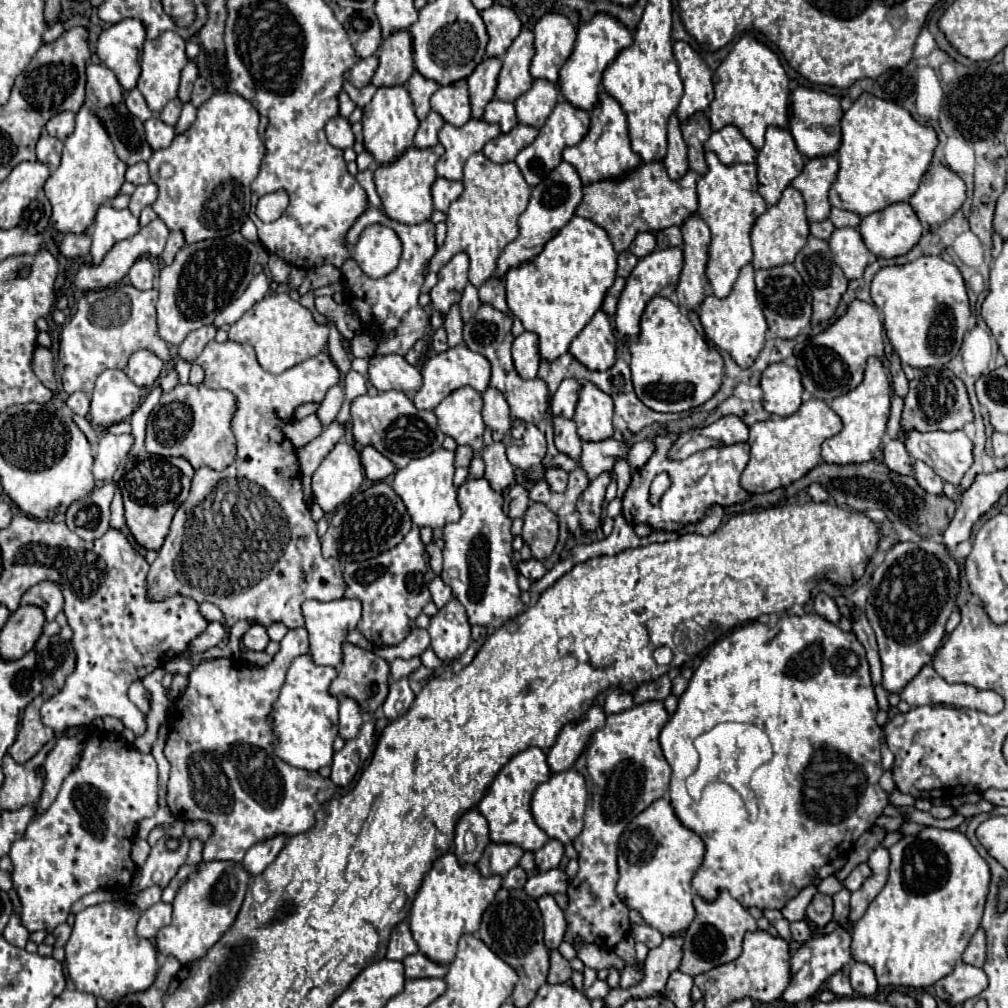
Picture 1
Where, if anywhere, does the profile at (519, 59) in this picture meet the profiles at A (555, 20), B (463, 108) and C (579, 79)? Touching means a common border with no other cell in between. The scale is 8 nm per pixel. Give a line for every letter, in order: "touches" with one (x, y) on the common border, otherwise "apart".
A: touches (532, 54)
B: apart
C: apart

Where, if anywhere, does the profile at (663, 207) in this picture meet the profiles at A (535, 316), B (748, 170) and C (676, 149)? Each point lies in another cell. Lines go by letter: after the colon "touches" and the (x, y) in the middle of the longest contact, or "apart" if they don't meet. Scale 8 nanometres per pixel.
A: touches (600, 227)
B: touches (696, 194)
C: touches (668, 172)

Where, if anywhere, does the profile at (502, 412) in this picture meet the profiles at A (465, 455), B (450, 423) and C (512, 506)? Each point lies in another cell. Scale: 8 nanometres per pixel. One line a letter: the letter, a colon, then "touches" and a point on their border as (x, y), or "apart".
A: apart
B: touches (481, 410)
C: apart

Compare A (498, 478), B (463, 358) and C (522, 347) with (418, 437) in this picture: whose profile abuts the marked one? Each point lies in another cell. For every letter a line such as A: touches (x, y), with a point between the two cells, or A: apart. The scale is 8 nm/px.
A: apart
B: touches (417, 407)
C: apart

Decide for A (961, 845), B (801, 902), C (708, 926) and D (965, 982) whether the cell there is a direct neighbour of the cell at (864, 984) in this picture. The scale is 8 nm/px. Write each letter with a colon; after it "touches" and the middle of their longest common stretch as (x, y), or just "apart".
A: touches (870, 967)
B: apart
C: apart
D: apart

